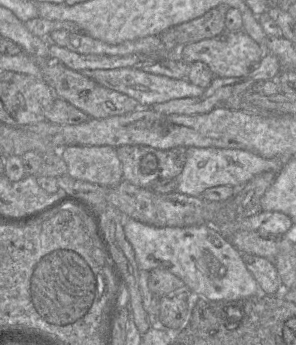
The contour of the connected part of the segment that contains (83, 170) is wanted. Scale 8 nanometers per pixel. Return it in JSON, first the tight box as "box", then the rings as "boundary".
{"box":[60,145,122,187],"boundary":[[[70,145],[60,150],[69,175],[103,187],[114,187],[122,180],[122,164],[116,148],[108,145],[78,146]]]}

